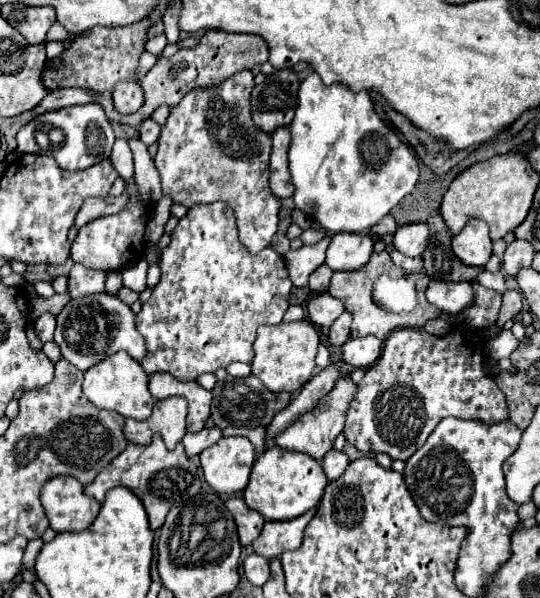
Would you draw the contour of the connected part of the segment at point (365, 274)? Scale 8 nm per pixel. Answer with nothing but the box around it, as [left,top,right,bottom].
[329,252,443,340]

